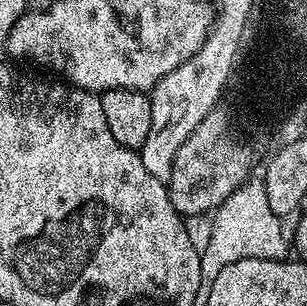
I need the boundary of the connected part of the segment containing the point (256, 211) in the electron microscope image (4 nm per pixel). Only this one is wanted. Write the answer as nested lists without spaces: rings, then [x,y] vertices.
[[[261,180],[244,182],[223,204],[212,211],[213,227],[209,230],[209,239],[203,242],[202,258],[205,260],[205,278],[219,276],[227,264],[235,264],[235,260],[244,258],[280,258],[290,253],[291,246],[287,241],[287,230],[281,227],[282,219],[271,212],[271,204],[267,204],[265,183]]]

